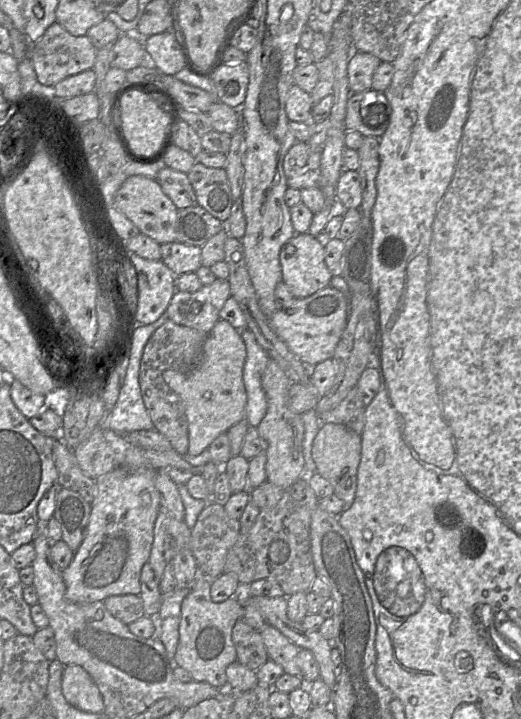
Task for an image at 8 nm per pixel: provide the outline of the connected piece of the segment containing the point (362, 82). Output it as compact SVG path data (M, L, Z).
M353 52L348 64L348 78L351 93L372 89L373 75L382 61L365 52Z

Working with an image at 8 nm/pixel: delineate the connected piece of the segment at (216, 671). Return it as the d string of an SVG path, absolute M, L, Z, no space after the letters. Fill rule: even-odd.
M197 567L197 575L191 591L181 603L179 641L174 662L176 666L187 670L194 681L207 682L214 687L225 689L228 688L226 668L237 660L232 641L232 629L244 611L236 597L214 602L210 595L212 580L201 574Z

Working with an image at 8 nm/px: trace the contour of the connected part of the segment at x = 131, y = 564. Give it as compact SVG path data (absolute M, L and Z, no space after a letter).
M115 468L95 479L96 496L91 503L85 537L70 564L62 570L68 600L92 603L112 595L139 595L141 569L150 556L154 522L160 509L160 497L155 487L156 472L153 468Z

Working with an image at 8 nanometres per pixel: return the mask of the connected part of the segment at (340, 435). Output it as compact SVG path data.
M321 423L312 444L312 458L316 473L325 478L334 488L334 494L348 509L355 498L357 471L361 459L361 435L341 424Z

